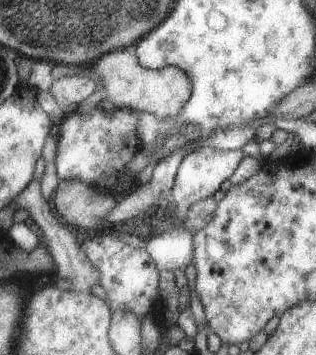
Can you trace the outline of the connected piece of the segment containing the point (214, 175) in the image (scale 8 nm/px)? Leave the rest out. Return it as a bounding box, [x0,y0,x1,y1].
[170,147,243,226]

